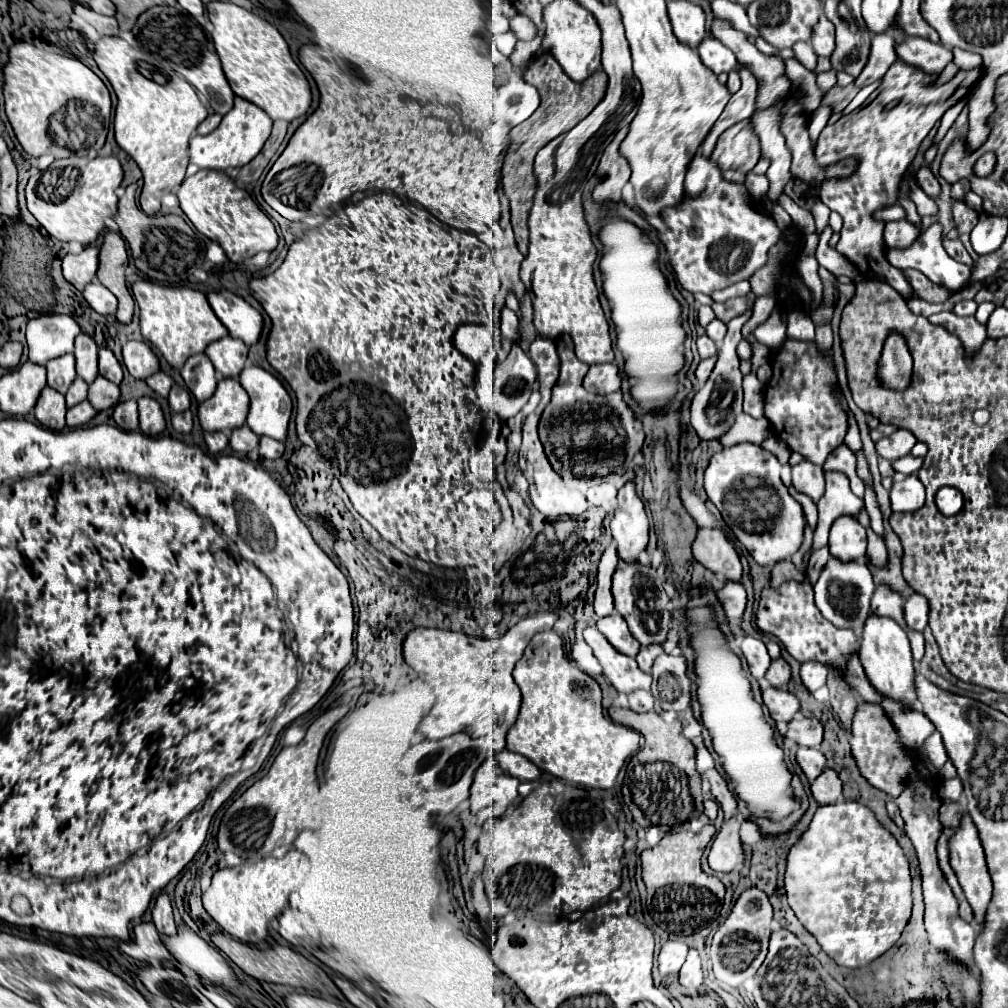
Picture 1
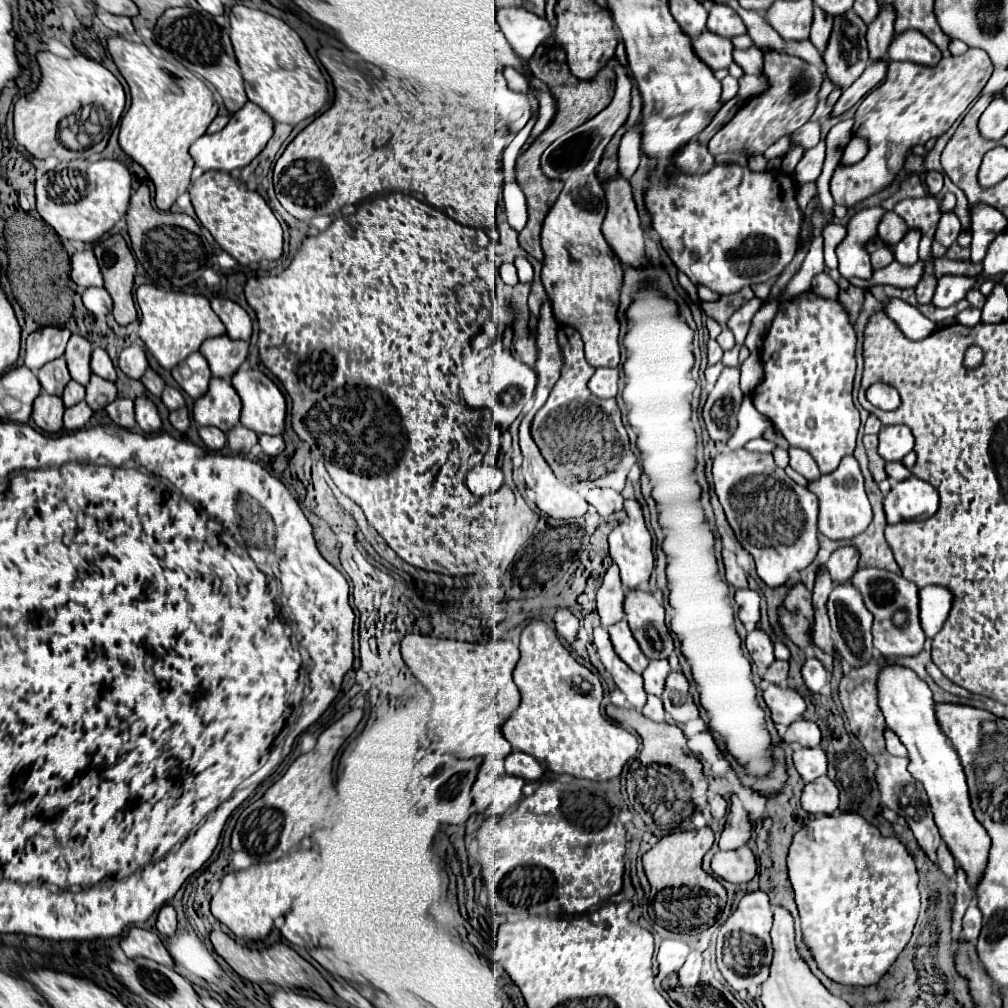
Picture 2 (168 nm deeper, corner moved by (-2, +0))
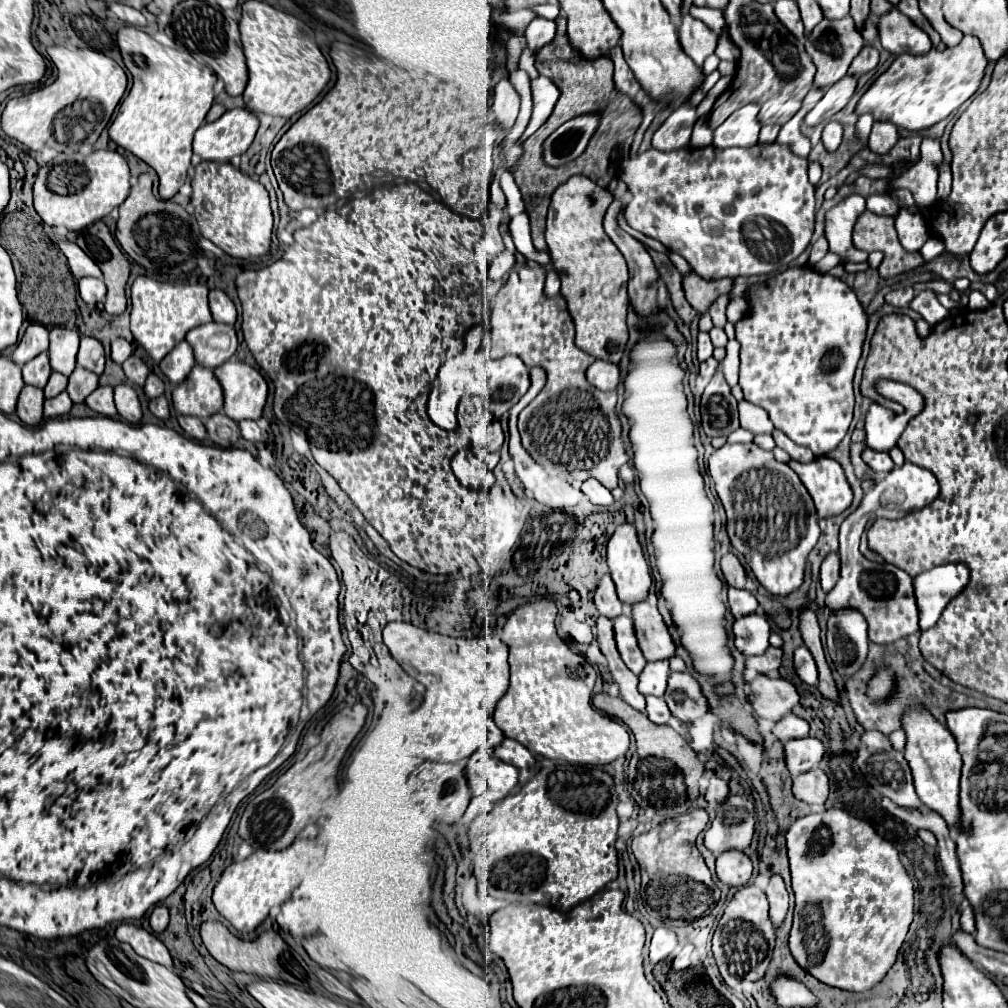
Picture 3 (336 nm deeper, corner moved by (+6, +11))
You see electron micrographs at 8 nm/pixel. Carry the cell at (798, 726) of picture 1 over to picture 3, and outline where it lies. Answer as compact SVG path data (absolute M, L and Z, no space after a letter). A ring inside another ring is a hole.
M786 714L780 722L774 724L772 732L782 742L788 742L794 738L804 738L804 736L808 736L808 722L798 718L796 714Z

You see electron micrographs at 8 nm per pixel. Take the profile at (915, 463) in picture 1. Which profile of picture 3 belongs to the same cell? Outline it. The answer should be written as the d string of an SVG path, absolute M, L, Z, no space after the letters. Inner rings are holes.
M864 448L862 458L864 458L864 462L866 462L876 474L888 474L888 472L894 468L894 462L890 460L888 452L876 452L876 450Z

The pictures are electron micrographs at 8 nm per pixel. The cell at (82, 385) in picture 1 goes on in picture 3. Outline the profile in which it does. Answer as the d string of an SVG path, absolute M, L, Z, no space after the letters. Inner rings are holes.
M52 372L48 384L44 386L44 398L54 398L56 394L64 392L66 390L66 384L68 384L68 378L66 376L62 376L58 372Z

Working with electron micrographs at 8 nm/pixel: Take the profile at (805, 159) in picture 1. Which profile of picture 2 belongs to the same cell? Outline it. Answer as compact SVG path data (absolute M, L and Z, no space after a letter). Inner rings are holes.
M712 5L710 17L708 17L708 29L726 39L746 33L744 21L736 15L736 11L732 11L726 5Z

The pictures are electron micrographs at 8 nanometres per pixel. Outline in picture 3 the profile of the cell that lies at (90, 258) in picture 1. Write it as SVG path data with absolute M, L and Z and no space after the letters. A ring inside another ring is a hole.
M62 240L62 242L56 242L58 250L66 256L68 260L68 266L74 274L74 278L82 278L82 276L94 276L94 278L102 278L102 272L100 268L94 264L92 258L88 258L74 242L68 242L68 240Z

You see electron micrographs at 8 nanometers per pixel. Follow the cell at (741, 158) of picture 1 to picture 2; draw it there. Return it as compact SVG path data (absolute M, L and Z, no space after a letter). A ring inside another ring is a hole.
M764 51L764 75L770 81L770 89L766 89L762 95L752 97L738 109L738 113L726 123L708 143L708 151L712 155L718 153L730 153L740 151L744 155L758 155L764 153L772 143L776 143L784 135L792 135L798 127L802 127L816 109L816 93L822 83L822 71L818 65L810 65L798 57L778 55Z

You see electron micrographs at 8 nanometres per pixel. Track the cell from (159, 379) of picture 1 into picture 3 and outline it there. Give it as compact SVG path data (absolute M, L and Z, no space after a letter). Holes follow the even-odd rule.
M130 356L130 358L122 364L122 370L124 370L126 378L128 378L132 384L138 384L138 386L142 386L144 380L146 380L146 376L148 376L146 364L144 364L140 358L136 358L136 356Z

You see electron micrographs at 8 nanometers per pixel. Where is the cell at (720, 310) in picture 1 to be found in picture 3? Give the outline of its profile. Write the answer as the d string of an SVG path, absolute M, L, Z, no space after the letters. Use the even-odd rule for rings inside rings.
M688 272L682 276L682 288L684 294L690 302L690 306L694 306L696 312L704 314L708 310L708 306L722 294L728 294L732 288L732 280L730 278L722 278L722 280L704 280L694 272Z

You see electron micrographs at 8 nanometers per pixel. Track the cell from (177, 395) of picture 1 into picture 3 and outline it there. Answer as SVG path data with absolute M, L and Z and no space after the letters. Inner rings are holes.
M148 374L146 382L144 382L144 394L148 398L158 398L164 394L164 382L156 376L156 374Z

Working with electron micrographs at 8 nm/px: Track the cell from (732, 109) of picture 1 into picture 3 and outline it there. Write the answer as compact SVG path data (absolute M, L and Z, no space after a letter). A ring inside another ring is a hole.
M698 118L698 122L694 124L694 132L692 132L692 140L690 142L696 148L712 144L712 130L706 126L706 118Z

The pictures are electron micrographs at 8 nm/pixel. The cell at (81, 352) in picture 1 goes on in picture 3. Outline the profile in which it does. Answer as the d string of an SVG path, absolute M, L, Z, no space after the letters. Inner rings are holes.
M52 328L50 330L50 348L48 358L54 372L70 376L76 368L76 352L78 352L80 336L70 328Z

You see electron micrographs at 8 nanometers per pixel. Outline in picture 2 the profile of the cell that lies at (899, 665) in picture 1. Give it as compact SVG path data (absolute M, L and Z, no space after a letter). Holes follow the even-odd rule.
M882 657L886 665L882 665L876 681L878 689L878 705L886 717L886 725L900 737L900 741L908 749L910 757L910 773L914 779L922 781L930 807L934 813L934 821L938 825L938 831L948 845L950 853L958 861L958 865L964 869L966 879L970 881L970 887L976 889L978 881L982 879L982 873L986 869L988 851L990 851L990 835L986 829L978 823L978 819L972 813L968 787L966 787L966 775L962 771L960 759L952 745L948 745L944 733L938 727L936 715L934 715L934 699L932 691L912 669L892 665L888 663L888 657Z

